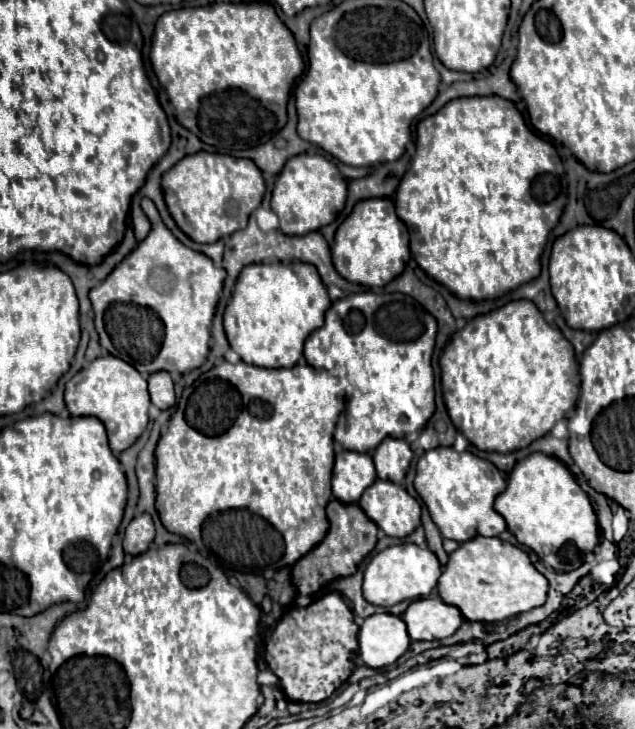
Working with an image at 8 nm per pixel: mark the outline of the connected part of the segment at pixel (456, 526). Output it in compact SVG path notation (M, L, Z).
M435 448L423 452L417 462L415 490L425 502L431 520L441 534L459 544L475 536L499 536L507 530L501 514L495 512L493 500L505 490L505 476L489 462L471 452L457 452L455 448Z

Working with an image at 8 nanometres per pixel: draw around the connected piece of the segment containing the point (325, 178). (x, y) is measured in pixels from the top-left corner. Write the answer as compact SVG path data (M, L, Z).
M299 154L293 156L281 174L277 176L271 208L279 216L279 230L287 236L303 236L315 232L335 220L335 216L345 208L347 202L347 182L333 162L321 154Z

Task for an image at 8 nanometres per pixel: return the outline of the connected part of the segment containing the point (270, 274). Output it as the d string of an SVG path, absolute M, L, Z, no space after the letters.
M303 262L251 264L237 278L223 326L231 348L243 362L263 368L291 368L303 354L305 338L323 324L329 306L327 288L315 266Z

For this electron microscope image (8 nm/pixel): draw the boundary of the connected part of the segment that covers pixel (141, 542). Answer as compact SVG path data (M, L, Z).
M137 514L131 524L125 530L125 540L123 540L123 550L125 554L139 556L149 548L149 544L155 538L155 526L149 514Z

